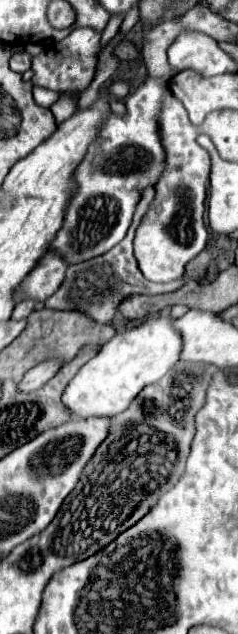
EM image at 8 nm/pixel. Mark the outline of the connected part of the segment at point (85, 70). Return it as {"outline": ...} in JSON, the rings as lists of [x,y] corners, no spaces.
{"outline":[[[80,27],[80,29],[72,29],[72,33],[68,37],[64,37],[58,43],[48,45],[40,55],[36,55],[32,59],[32,83],[38,87],[46,87],[50,91],[62,93],[62,91],[84,91],[94,75],[98,57],[96,53],[100,51],[100,33],[90,29],[90,27]]]}

